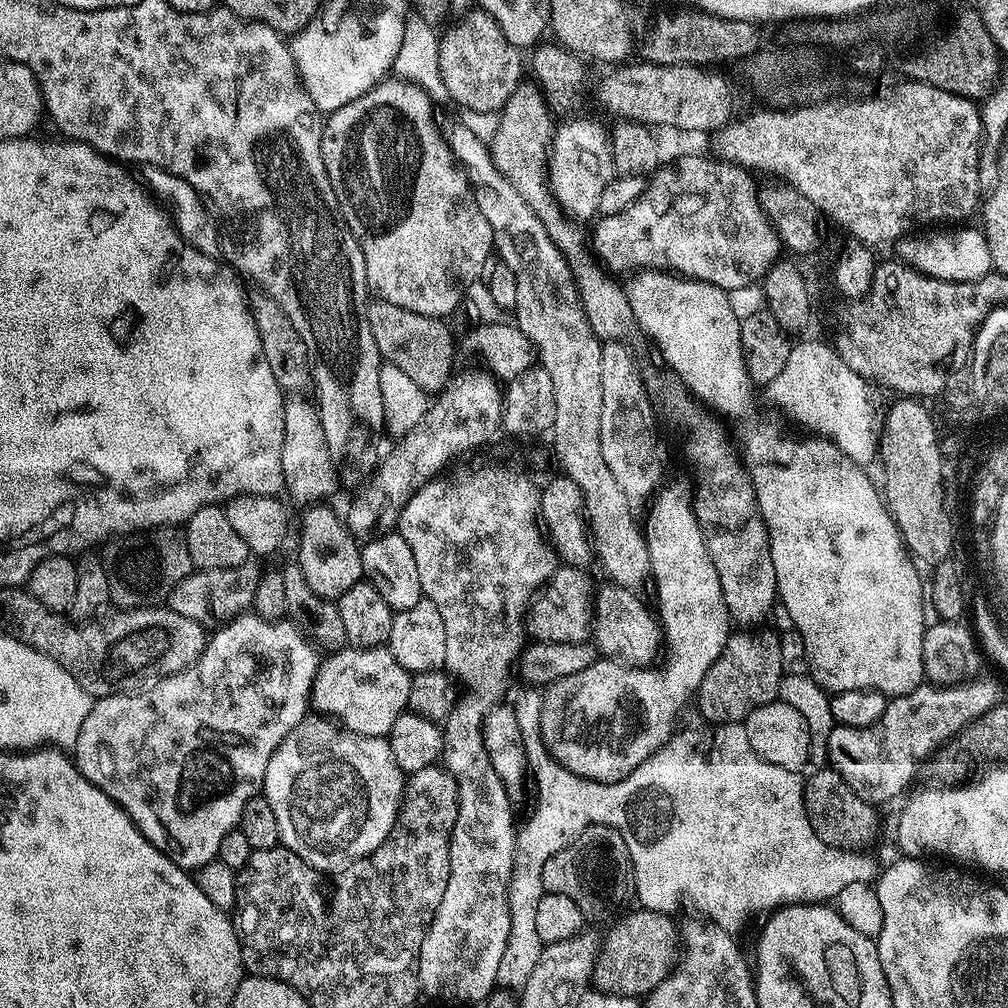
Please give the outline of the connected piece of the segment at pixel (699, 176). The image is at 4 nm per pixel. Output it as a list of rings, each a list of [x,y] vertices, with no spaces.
[[[684,156],[681,160],[674,161],[673,164],[665,163],[652,173],[647,181],[644,193],[633,204],[626,206],[626,210],[622,210],[618,214],[600,216],[595,221],[595,224],[597,223],[596,233],[594,231],[591,233],[590,244],[605,269],[611,270],[613,273],[622,272],[626,268],[632,268],[628,270],[667,270],[673,274],[686,276],[689,280],[701,280],[707,284],[713,284],[724,289],[729,294],[735,294],[739,288],[750,287],[755,280],[756,283],[763,281],[765,274],[769,272],[772,265],[781,259],[782,245],[780,235],[776,232],[776,227],[769,214],[767,216],[764,213],[764,208],[760,205],[759,198],[756,197],[756,184],[751,180],[753,177],[750,175],[749,169],[740,168],[736,164],[729,164],[719,158],[711,159],[707,160],[704,156]]]

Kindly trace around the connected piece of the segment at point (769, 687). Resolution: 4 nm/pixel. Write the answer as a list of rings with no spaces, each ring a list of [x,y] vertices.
[[[758,630],[733,631],[728,641],[724,643],[722,654],[706,670],[699,688],[694,693],[694,702],[700,706],[700,712],[712,723],[712,726],[722,724],[739,724],[747,718],[758,706],[766,706],[771,700],[777,699],[780,682],[786,675],[784,668],[784,652],[780,649],[780,636],[776,632],[754,632]]]

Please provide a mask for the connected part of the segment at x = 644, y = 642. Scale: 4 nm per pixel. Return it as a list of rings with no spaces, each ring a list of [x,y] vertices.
[[[607,586],[594,600],[594,643],[601,657],[625,666],[648,666],[662,652],[662,628],[657,617],[640,601],[641,597],[625,588]]]

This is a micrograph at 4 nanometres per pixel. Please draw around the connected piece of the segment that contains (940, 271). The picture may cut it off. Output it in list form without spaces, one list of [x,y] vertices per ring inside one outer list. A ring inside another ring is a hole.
[[[968,226],[953,227],[956,228],[953,232],[924,232],[928,230],[920,230],[917,231],[920,232],[917,236],[905,234],[898,241],[898,247],[900,247],[899,259],[907,264],[909,268],[916,268],[922,274],[932,276],[935,280],[981,280],[983,276],[993,271],[988,243],[979,227],[964,227]]]

